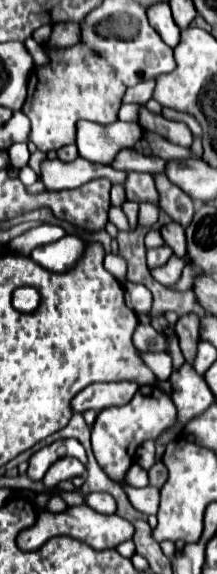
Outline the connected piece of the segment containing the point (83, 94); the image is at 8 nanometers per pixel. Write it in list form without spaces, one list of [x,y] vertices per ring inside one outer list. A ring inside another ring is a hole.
[[[75,44],[65,52],[47,52],[51,64],[47,68],[35,68],[29,76],[29,92],[23,104],[23,114],[31,120],[29,142],[41,152],[59,150],[75,142],[75,122],[91,120],[99,124],[111,124],[117,120],[117,110],[125,94],[125,86],[113,76],[113,68],[93,56],[83,44]]]

